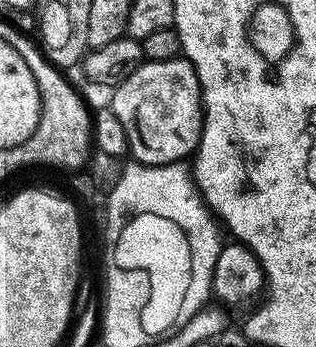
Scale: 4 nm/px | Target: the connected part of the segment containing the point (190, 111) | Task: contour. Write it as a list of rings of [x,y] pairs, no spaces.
[[[179,56],[159,62],[143,61],[132,76],[113,87],[112,94],[114,99],[108,102],[108,106],[126,129],[126,145],[133,161],[145,166],[163,166],[189,159],[197,151],[198,142],[202,139],[202,89],[196,68],[187,58]]]

